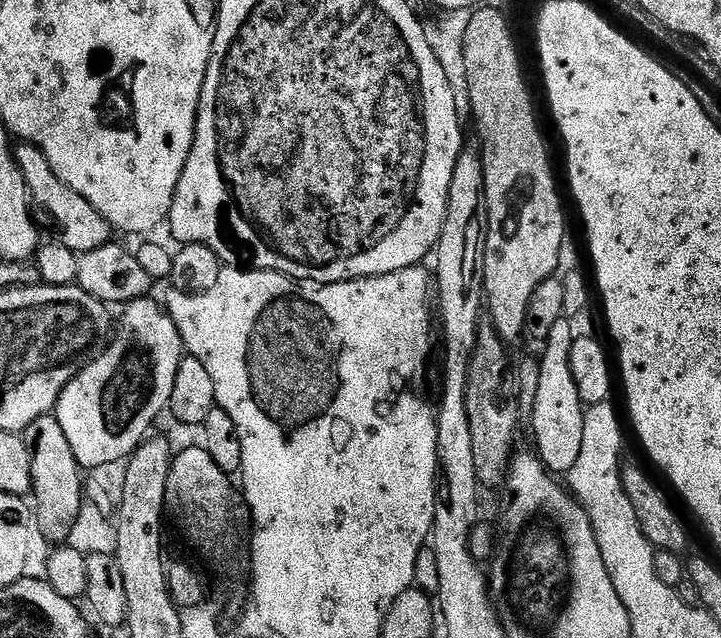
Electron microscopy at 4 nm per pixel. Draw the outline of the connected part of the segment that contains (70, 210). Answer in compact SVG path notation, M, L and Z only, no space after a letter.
M20 142L15 145L14 155L16 164L24 175L31 203L35 207L37 204L48 215L49 222L56 227L56 232L60 235L57 236L59 243L64 244L72 252L83 254L113 239L114 229L104 220L100 211L90 206L90 202L82 198L82 194L70 190L66 182L56 177L40 148L35 148L33 144L27 142Z

